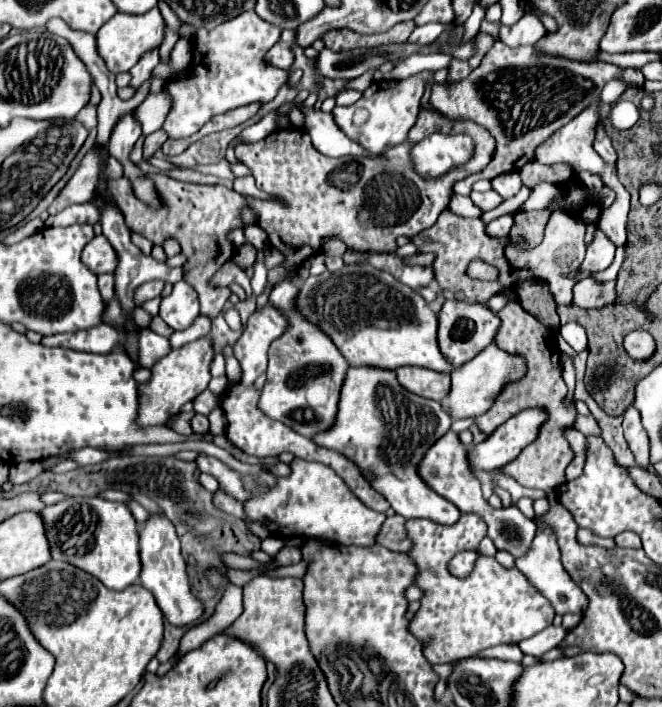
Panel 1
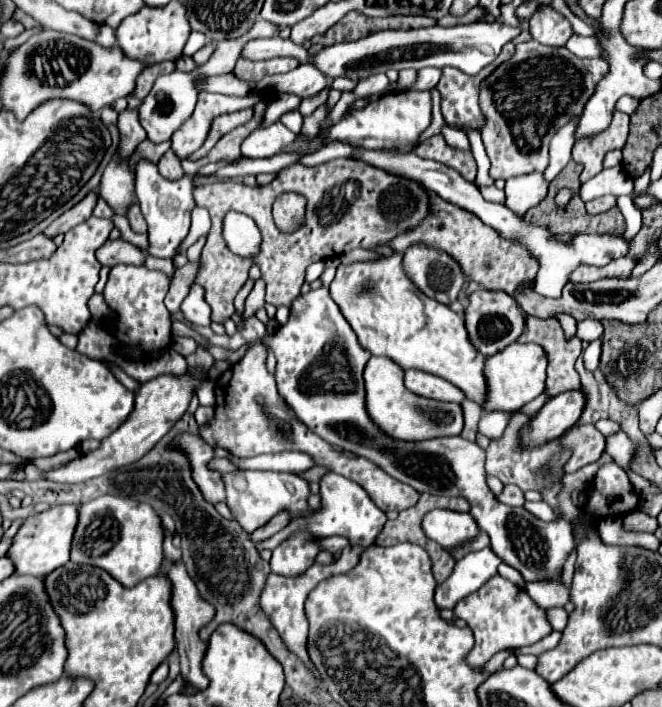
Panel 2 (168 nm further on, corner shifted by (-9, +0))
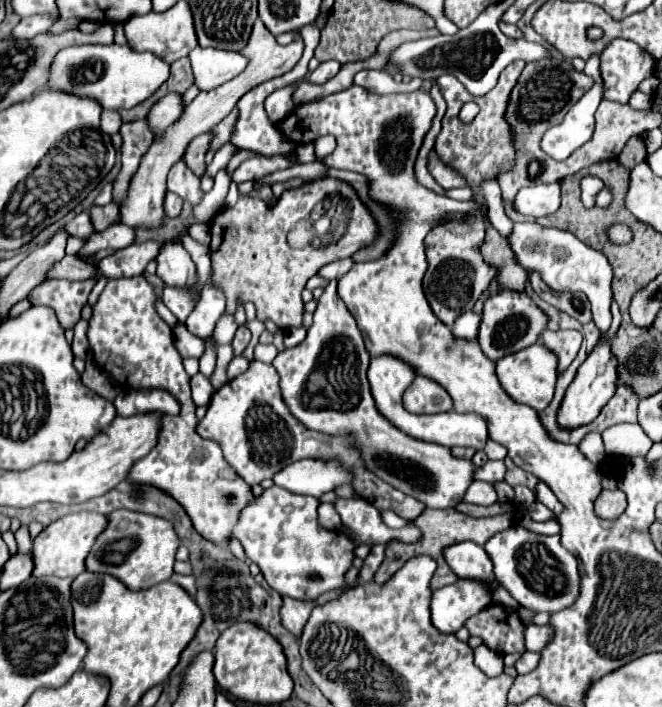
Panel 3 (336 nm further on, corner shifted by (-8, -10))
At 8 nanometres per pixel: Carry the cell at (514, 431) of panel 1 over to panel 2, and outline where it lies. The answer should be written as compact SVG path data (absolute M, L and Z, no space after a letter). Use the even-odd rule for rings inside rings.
M581 389L577 391L565 391L557 397L551 397L545 407L529 421L529 429L523 429L523 443L525 445L541 445L547 439L563 435L567 429L571 429L583 409L587 405L587 393Z

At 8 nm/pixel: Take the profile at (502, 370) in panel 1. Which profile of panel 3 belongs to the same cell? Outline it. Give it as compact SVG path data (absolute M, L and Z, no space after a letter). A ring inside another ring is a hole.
M534 343L532 347L526 347L518 353L512 353L500 361L496 361L496 375L502 385L502 389L516 401L530 405L536 411L542 411L548 407L548 403L554 397L554 385L558 379L556 373L556 355L542 347L540 343Z

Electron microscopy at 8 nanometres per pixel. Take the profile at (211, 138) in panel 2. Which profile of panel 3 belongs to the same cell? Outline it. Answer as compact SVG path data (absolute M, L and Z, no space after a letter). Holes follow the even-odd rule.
M204 133L204 135L198 135L196 139L190 141L184 157L186 157L186 163L188 167L196 173L196 175L202 175L204 169L206 169L206 163L204 163L204 157L210 149L210 141L214 139L212 133Z

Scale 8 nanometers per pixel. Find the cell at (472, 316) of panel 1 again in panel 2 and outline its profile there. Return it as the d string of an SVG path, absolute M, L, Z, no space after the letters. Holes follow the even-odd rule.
M477 289L469 297L469 307L465 309L465 325L469 329L469 337L477 351L483 355L495 355L503 351L507 345L515 343L523 329L525 329L525 313L519 309L517 301L505 293L505 291L489 291L489 289Z

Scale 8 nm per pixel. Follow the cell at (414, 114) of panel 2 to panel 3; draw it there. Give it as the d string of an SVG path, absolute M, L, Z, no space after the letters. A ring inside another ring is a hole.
M280 153L280 155L252 155L250 159L242 161L234 173L232 173L232 181L234 183L244 183L244 181L252 181L252 179L260 179L264 175L270 175L274 171L280 169L288 169L292 165L298 165L300 159L296 153Z

